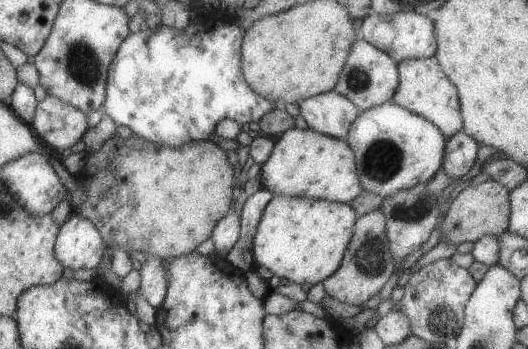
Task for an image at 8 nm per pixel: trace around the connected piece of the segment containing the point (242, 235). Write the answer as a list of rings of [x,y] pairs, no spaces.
[[[260,188],[249,195],[241,207],[239,216],[239,236],[236,243],[227,251],[225,259],[234,267],[246,272],[252,267],[244,262],[244,251],[250,251],[253,235],[256,233],[259,219],[265,205],[273,195],[266,189]]]

